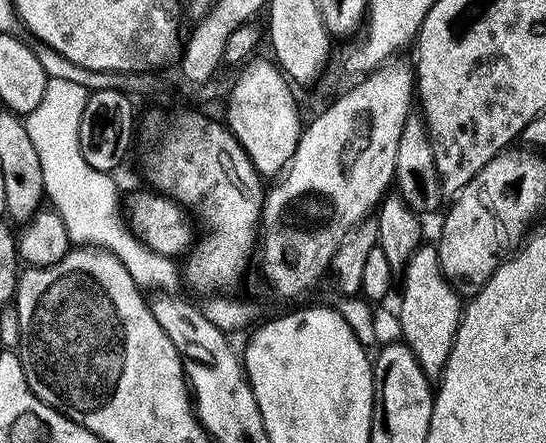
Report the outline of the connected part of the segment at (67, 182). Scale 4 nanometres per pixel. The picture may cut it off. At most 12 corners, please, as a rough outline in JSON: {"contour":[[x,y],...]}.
{"contour":[[51,76],[24,119],[71,244],[108,251],[140,289],[175,258],[126,226],[114,177],[80,151],[89,90]]}

